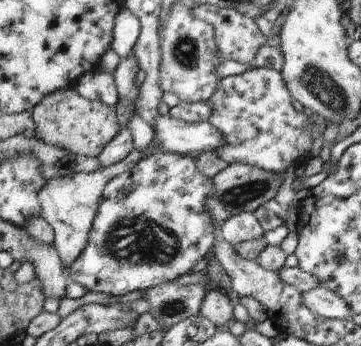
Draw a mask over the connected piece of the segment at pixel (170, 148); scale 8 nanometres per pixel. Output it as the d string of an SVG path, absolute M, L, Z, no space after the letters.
M159 114L152 128L157 151L197 156L205 151L216 152L223 146L224 138L208 120L188 123Z

